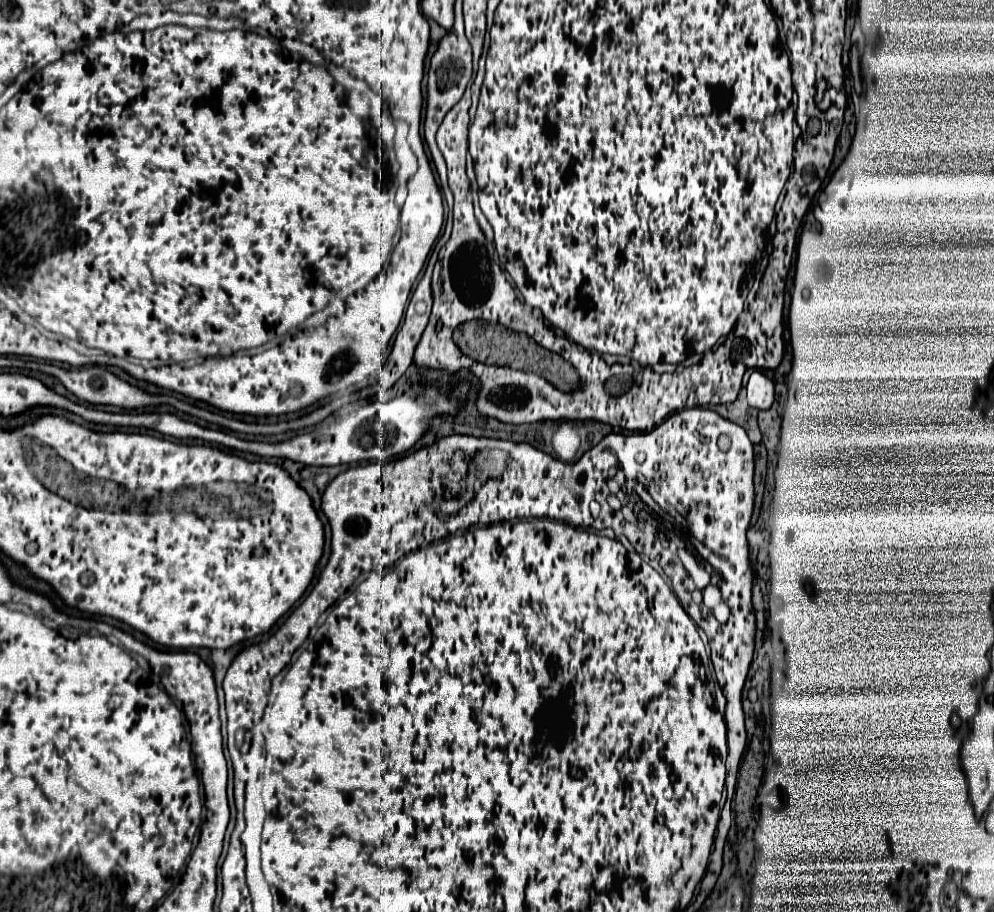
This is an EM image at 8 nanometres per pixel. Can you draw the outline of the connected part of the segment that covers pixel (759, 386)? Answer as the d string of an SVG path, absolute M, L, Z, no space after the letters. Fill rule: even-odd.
M754 370L748 380L748 404L758 410L768 410L774 402L774 382L762 372Z

